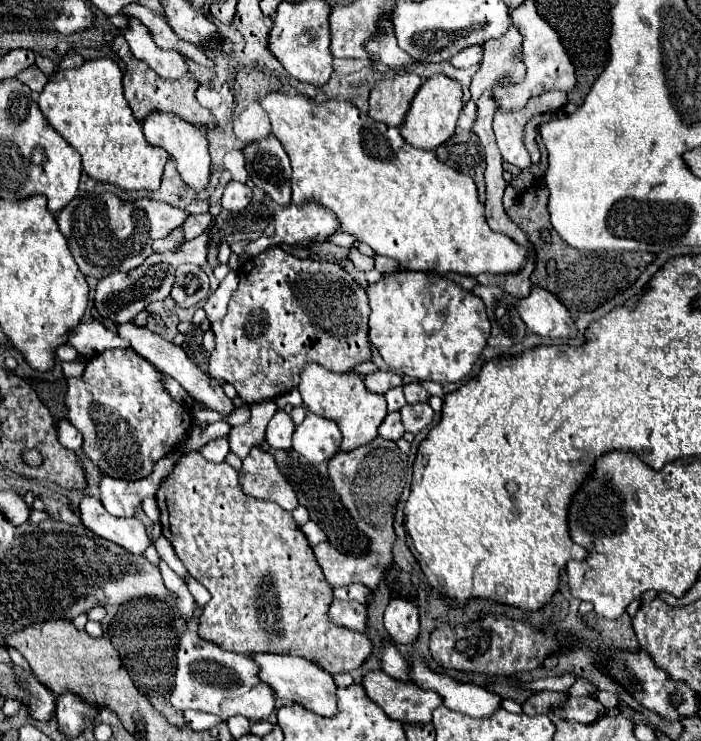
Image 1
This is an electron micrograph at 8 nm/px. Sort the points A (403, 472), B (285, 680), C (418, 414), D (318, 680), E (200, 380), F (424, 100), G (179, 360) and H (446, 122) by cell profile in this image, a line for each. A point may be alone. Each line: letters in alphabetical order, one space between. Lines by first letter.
A
B D
C
E G
F H

